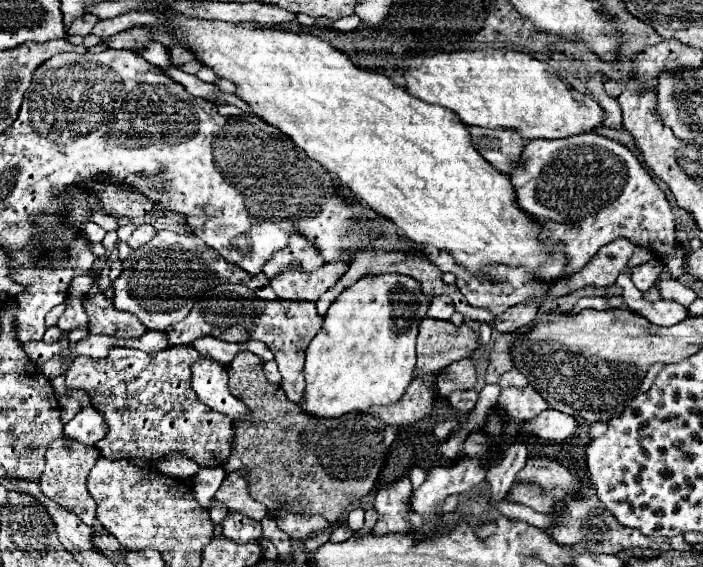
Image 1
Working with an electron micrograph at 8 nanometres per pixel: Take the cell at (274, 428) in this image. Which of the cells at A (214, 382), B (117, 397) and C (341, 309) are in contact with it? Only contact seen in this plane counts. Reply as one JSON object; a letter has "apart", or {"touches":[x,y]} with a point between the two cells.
{"A":{"touches":[238,398]},"B":{"touches":[231,444]},"C":{"touches":[328,417]}}

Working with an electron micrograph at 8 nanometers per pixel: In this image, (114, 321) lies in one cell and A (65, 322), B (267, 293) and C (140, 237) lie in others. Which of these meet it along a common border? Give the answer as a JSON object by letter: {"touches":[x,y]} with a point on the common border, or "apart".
{"A":{"touches":[85,311]},"B":{"touches":[131,313]},"C":"apart"}

